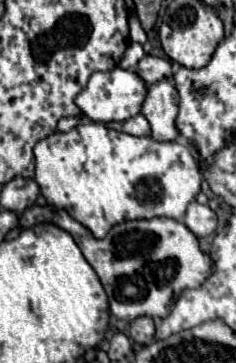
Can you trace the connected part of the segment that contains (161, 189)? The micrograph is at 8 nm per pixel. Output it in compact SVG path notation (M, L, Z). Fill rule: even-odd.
M85 121L67 133L53 133L47 139L39 141L35 145L35 159L35 183L39 185L41 195L49 205L65 209L75 221L87 227L95 239L103 239L107 231L121 221L153 217L183 219L187 205L195 201L203 181L197 161L185 145L177 141L159 143L151 137L133 137L121 131L111 131L103 123L93 121Z

